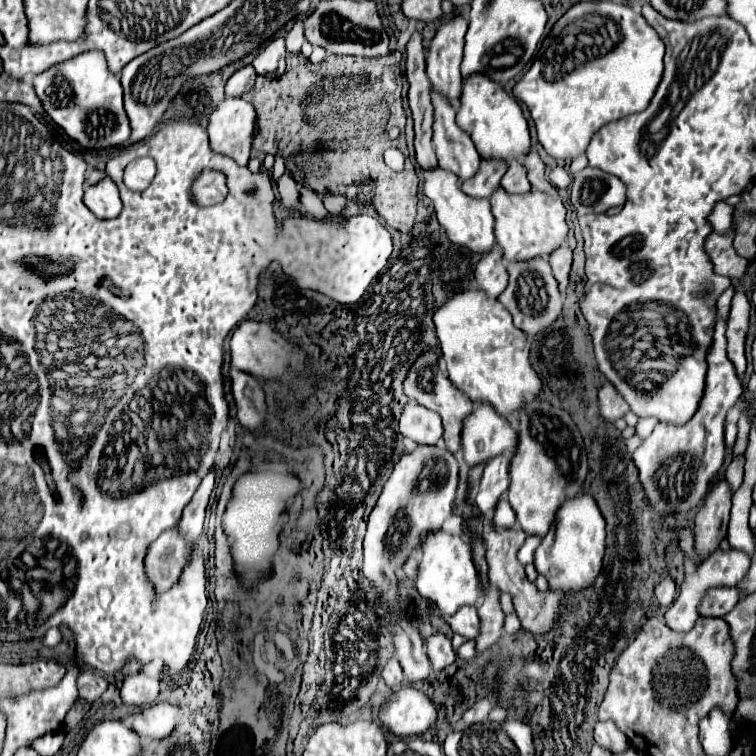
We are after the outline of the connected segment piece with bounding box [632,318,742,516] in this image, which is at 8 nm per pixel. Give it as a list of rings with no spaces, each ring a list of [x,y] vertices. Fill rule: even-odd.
[[[718,318],[714,328],[714,344],[708,354],[706,390],[698,412],[684,426],[658,424],[654,432],[636,448],[632,462],[638,470],[642,488],[646,490],[646,502],[650,512],[658,516],[688,516],[708,494],[712,478],[724,464],[724,420],[728,410],[742,396],[742,384],[726,354],[726,322]]]

